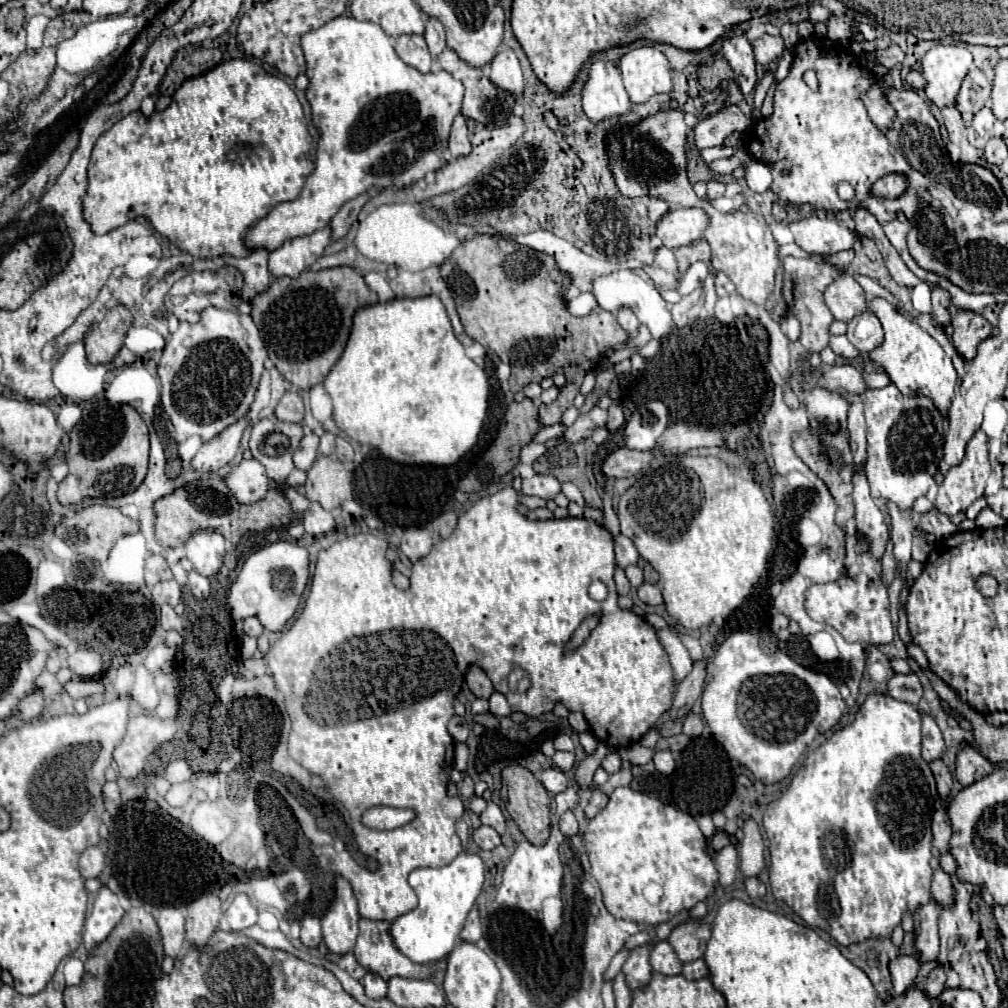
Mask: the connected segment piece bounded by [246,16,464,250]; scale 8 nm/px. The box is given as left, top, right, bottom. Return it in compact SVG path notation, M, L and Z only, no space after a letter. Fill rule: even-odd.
M338 16L318 30L310 30L302 36L302 50L306 58L306 76L310 80L306 98L312 108L312 120L320 134L314 172L306 178L302 194L292 202L282 202L248 230L250 248L266 246L276 250L282 242L312 234L326 228L332 216L344 202L368 192L370 188L406 188L428 172L436 172L446 160L444 150L448 146L448 134L454 118L460 114L464 86L448 72L422 74L412 66L406 66L396 50L394 40L374 22L360 22L352 16Z

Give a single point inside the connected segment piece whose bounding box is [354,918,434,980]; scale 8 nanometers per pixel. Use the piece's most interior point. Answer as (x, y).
(381, 956)

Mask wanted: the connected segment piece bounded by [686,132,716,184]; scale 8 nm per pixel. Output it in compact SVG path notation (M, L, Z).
M688 132L688 150L686 150L686 156L688 156L688 180L690 180L692 184L714 180L716 174L714 174L714 172L708 168L708 164L700 158L698 148L694 146L692 132Z

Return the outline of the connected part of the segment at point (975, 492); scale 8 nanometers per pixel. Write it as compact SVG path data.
M978 430L968 442L962 462L958 466L952 466L946 472L946 478L938 484L938 492L936 492L936 500L934 500L936 508L948 516L954 516L954 514L966 510L976 498L984 496L984 486L986 486L986 478L990 476L990 470L992 470L992 466L988 460L988 438L982 430Z

